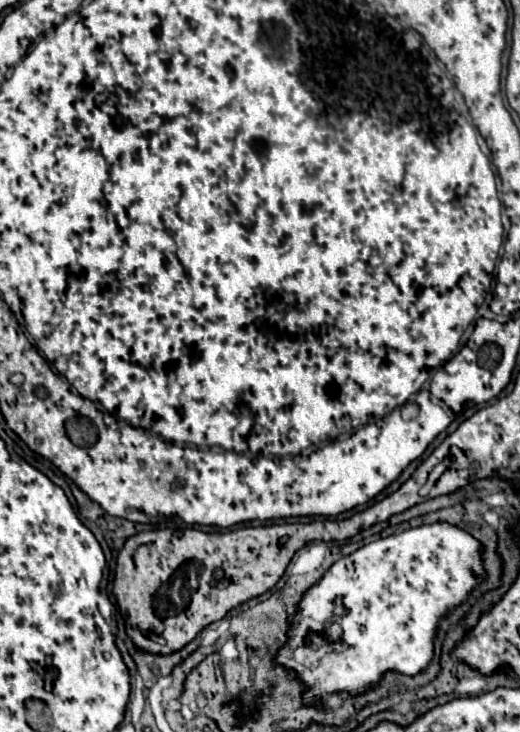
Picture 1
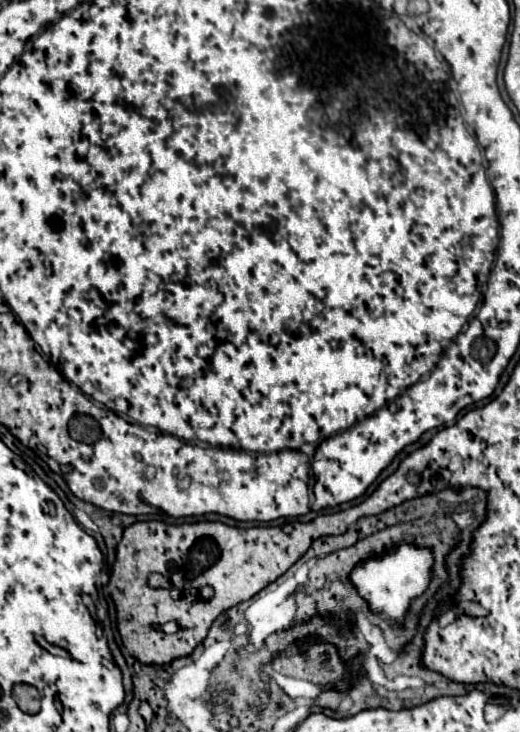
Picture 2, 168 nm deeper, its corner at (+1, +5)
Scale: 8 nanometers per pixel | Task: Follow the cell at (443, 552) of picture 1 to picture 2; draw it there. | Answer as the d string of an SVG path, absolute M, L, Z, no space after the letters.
M403 544L395 550L395 554L383 552L379 560L361 562L351 572L351 582L355 584L357 592L369 602L373 612L385 614L401 624L409 602L427 590L431 580L431 564L433 554L429 548L415 548L413 544Z

